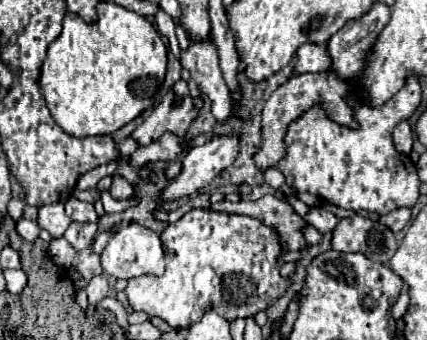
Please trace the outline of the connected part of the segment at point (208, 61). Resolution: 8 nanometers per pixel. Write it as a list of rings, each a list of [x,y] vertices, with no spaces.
[[[210,39],[192,43],[186,51],[182,51],[180,63],[198,83],[200,91],[212,99],[214,117],[218,121],[224,121],[230,113],[232,97],[224,81],[224,75],[220,71],[220,59],[218,59],[216,45]]]

